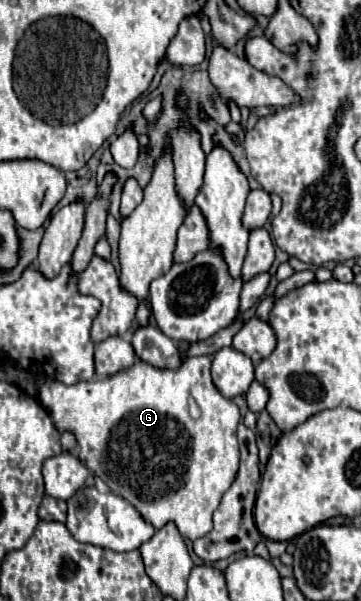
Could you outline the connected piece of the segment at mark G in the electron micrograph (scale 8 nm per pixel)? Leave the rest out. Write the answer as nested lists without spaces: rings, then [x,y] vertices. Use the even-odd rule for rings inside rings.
[[[199,356],[199,358],[185,358],[185,362],[181,364],[179,370],[157,370],[145,362],[135,362],[131,368],[117,372],[115,376],[109,378],[95,378],[91,382],[79,382],[73,386],[67,386],[55,378],[45,378],[39,374],[31,374],[35,388],[37,388],[37,398],[41,402],[41,406],[47,410],[47,414],[53,418],[55,428],[59,430],[59,434],[63,432],[71,432],[77,438],[79,444],[79,460],[81,464],[85,464],[95,476],[99,476],[113,494],[125,498],[131,506],[135,506],[139,510],[139,514],[145,518],[145,522],[149,522],[155,530],[163,528],[167,522],[173,522],[177,526],[177,530],[181,532],[181,536],[189,538],[189,540],[197,540],[201,536],[205,536],[211,530],[211,516],[219,506],[221,496],[225,494],[225,490],[231,486],[235,474],[237,474],[237,466],[239,466],[239,446],[237,446],[237,424],[239,424],[239,408],[225,396],[221,396],[221,392],[213,386],[211,380],[211,356]],[[191,406],[199,408],[199,416],[191,414]]]

